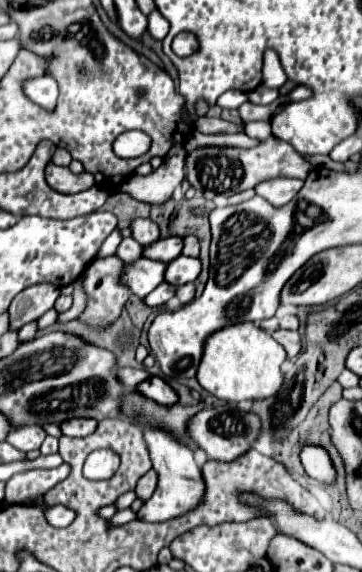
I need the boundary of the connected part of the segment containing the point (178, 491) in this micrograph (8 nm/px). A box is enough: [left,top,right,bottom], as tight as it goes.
[138,430,204,522]

